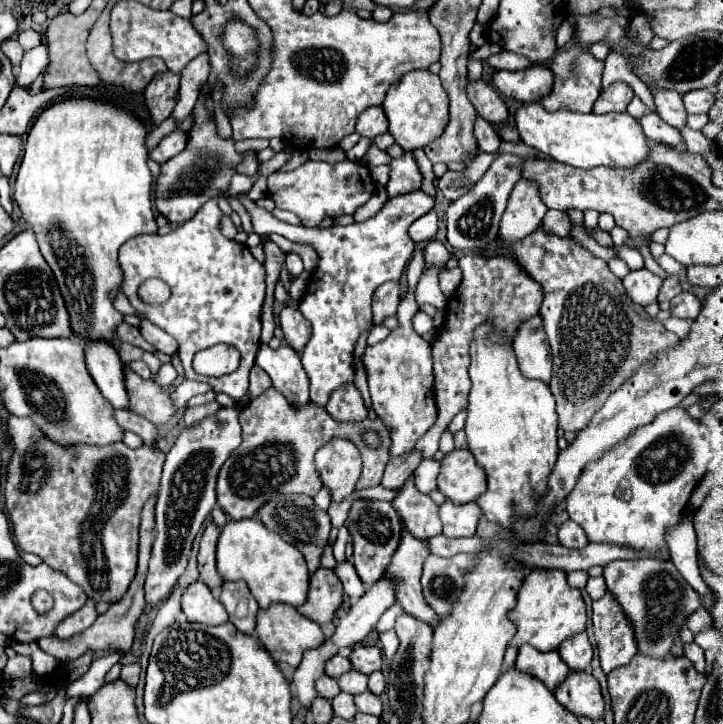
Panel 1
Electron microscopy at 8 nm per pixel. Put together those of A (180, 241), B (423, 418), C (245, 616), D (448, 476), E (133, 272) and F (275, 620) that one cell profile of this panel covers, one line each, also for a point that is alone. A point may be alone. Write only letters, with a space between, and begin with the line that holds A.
A E
B
C
D
F

